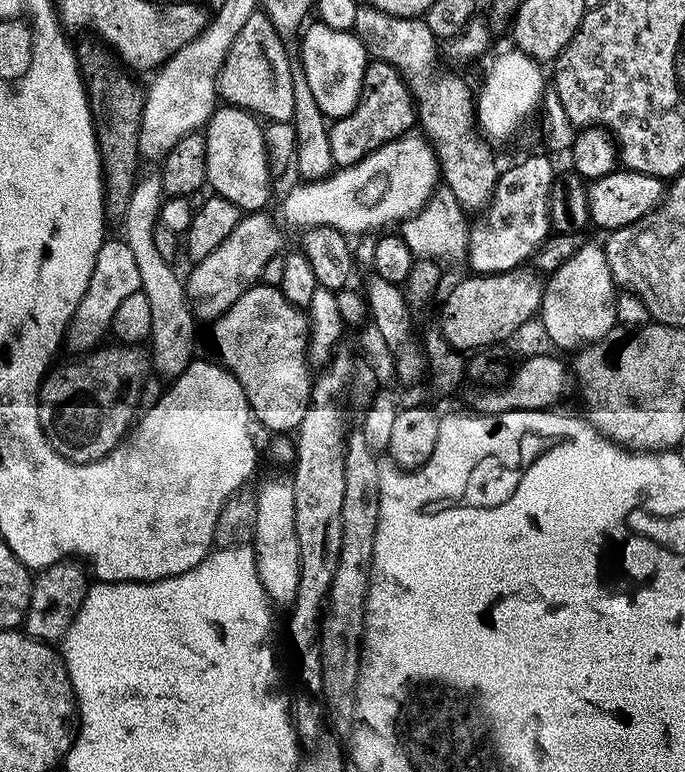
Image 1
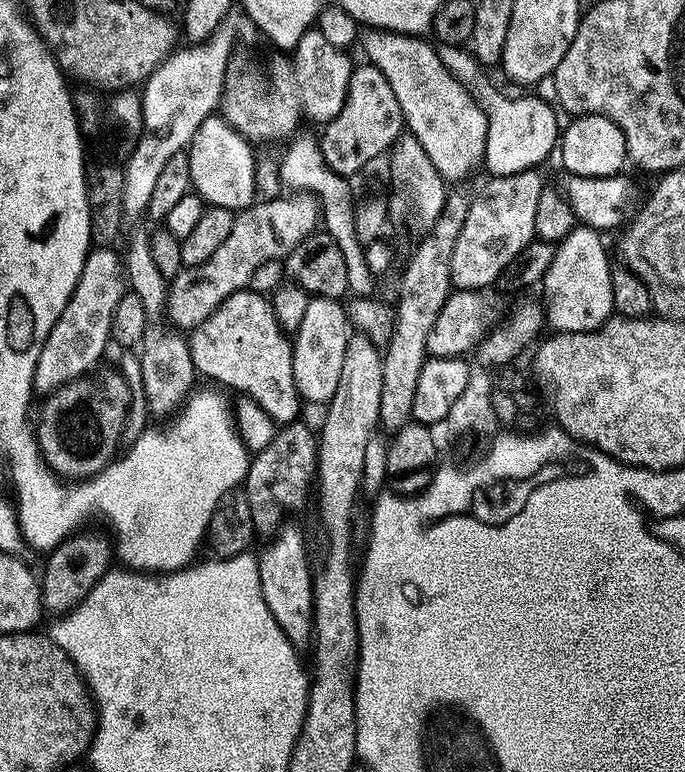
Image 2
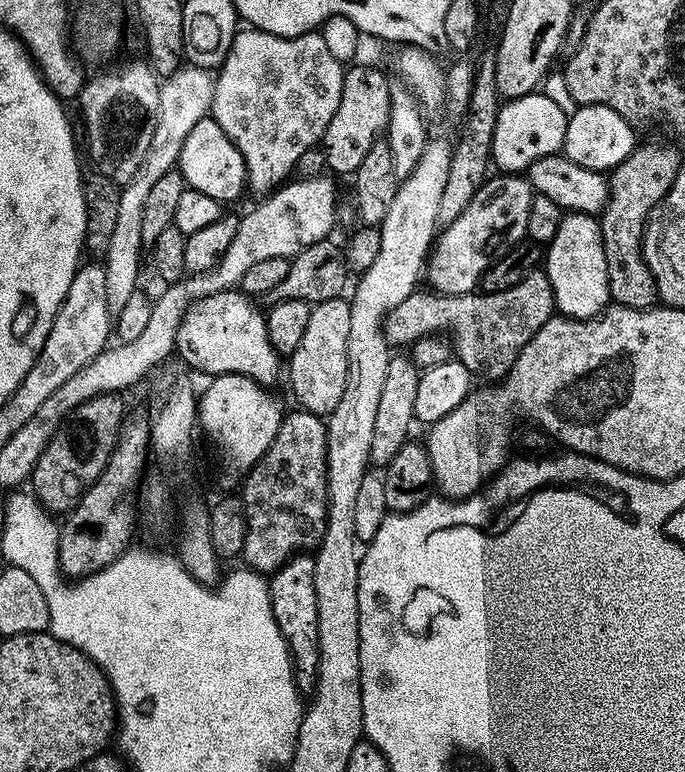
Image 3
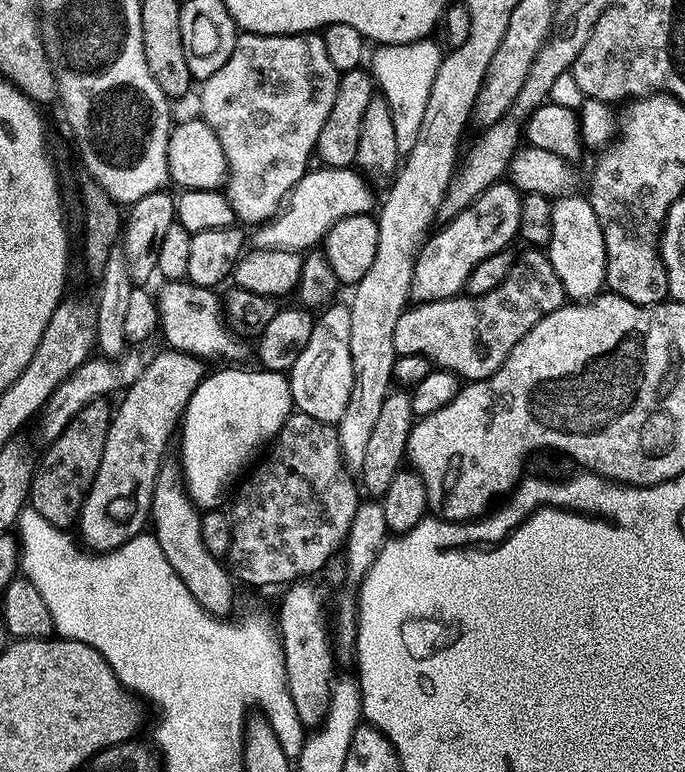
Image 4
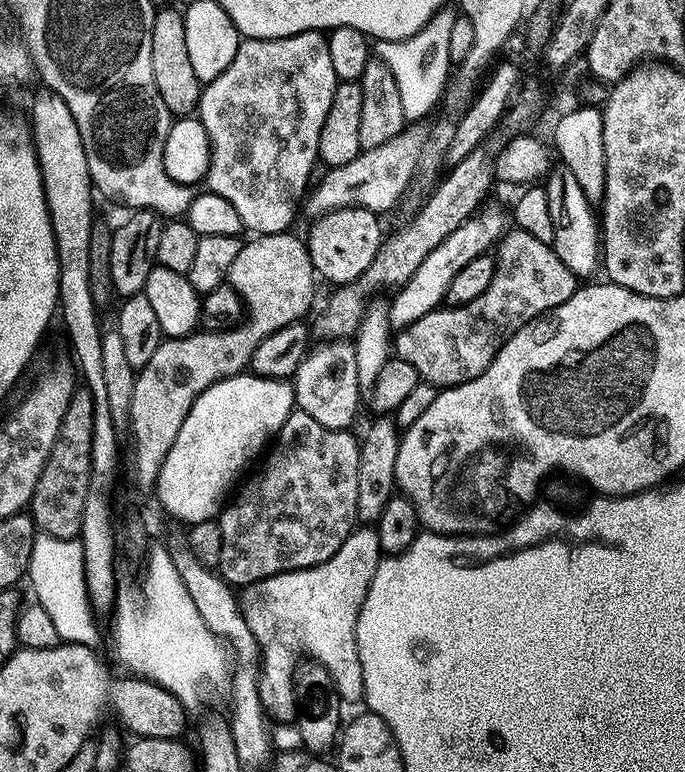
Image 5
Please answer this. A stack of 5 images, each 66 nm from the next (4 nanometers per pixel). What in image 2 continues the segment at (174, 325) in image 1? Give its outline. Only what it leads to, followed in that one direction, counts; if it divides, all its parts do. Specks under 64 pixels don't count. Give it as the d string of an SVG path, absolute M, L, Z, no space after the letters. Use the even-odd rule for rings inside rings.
M136 234L130 240L128 256L125 257L126 278L133 292L142 299L142 306L146 309L147 328L146 334L140 343L140 378L142 390L149 408L156 414L162 416L173 412L181 405L191 393L196 379L196 371L193 366L193 358L187 337L179 331L170 329L164 330L158 325L163 322L167 307L167 285L168 280L156 268L152 258L150 236ZM192 385L192 386L191 386Z

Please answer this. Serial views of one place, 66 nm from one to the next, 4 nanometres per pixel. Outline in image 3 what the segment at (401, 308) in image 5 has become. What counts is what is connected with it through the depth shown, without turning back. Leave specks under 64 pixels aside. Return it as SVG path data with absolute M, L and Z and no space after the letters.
M496 175L500 176L489 177L477 187L465 210L453 222L447 223L433 243L426 280L441 295L471 295L499 253L523 241L527 235L530 202L534 195L529 181L522 176Z

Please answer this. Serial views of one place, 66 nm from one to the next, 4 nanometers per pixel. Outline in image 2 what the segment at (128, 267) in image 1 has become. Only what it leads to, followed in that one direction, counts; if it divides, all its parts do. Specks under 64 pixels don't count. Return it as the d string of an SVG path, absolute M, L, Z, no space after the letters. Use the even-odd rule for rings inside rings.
M112 246L91 249L82 266L82 274L46 342L40 347L36 369L32 375L35 391L47 394L62 385L91 373L104 356L112 340L112 319L121 296L126 292L125 261ZM93 367L93 368L92 368Z

